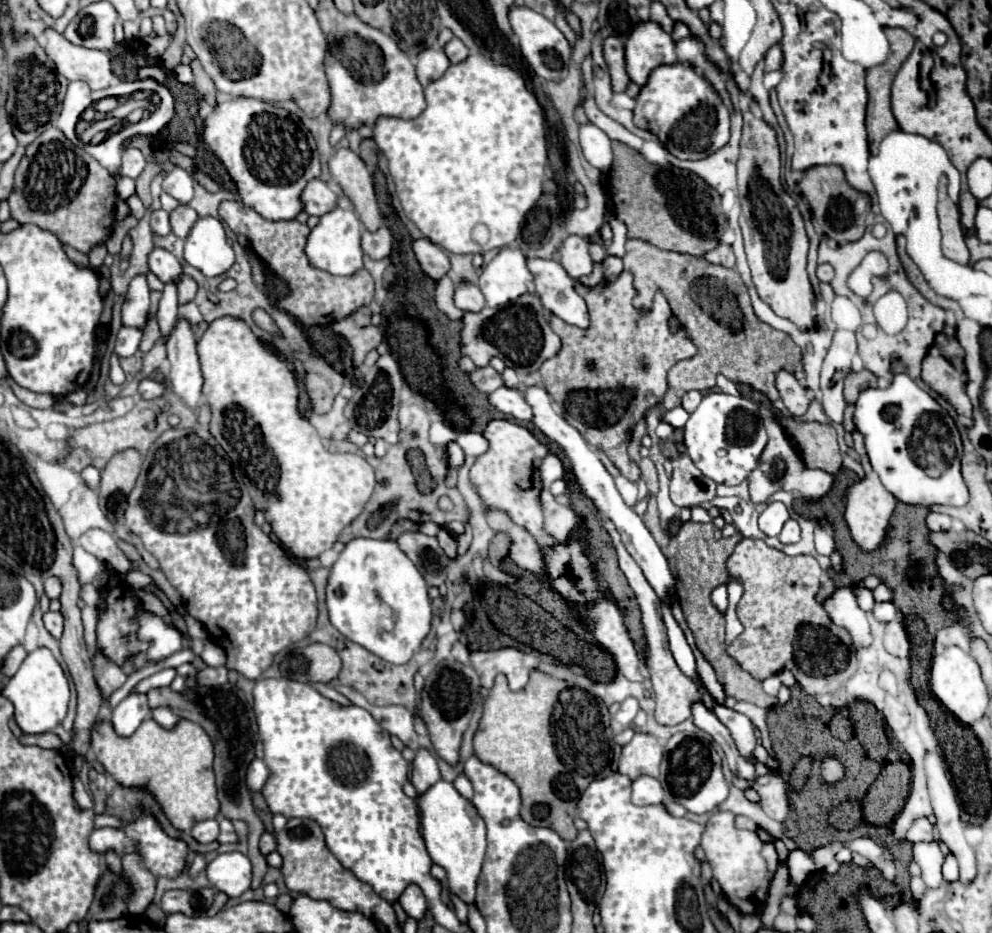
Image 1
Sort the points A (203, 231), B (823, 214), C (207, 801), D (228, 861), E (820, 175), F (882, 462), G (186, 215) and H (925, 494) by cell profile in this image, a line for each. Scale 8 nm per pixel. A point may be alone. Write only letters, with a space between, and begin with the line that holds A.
A
B E
C
D
F H
G

